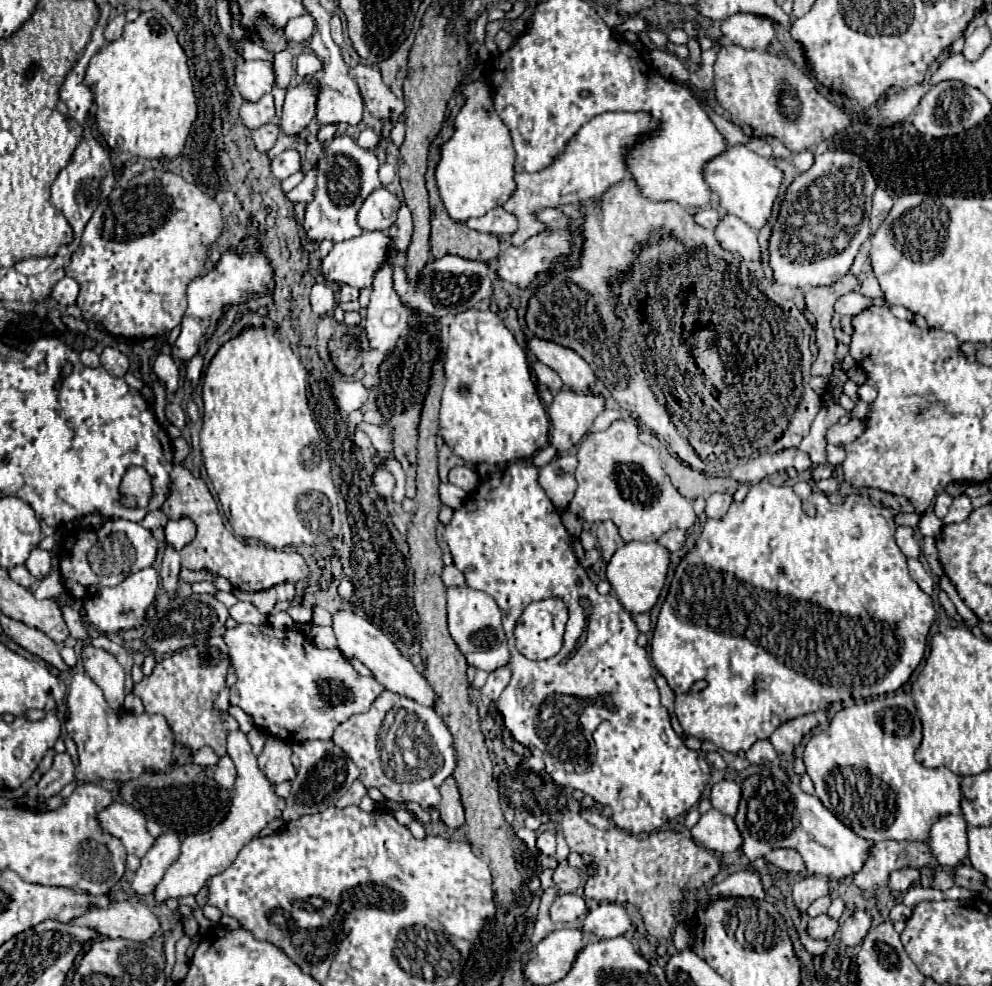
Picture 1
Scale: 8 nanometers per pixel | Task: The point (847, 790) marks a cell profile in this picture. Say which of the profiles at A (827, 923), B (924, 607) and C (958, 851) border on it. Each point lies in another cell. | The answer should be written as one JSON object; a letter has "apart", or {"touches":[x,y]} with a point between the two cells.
{"A":"apart","B":{"touches":[890,692]},"C":{"touches":[939,819]}}

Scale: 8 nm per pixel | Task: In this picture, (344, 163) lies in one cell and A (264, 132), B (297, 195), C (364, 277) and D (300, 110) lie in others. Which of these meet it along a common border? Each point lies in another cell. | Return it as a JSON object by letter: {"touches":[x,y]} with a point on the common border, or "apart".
{"A":"apart","B":{"touches":[315,184]},"C":{"touches":[349,238]},"D":"apart"}

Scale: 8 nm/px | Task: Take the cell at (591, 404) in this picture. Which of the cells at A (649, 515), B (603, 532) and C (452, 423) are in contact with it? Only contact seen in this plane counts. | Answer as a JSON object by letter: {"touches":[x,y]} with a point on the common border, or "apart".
{"A":{"touches":[582,439]},"B":"apart","C":{"touches":[550,424]}}

